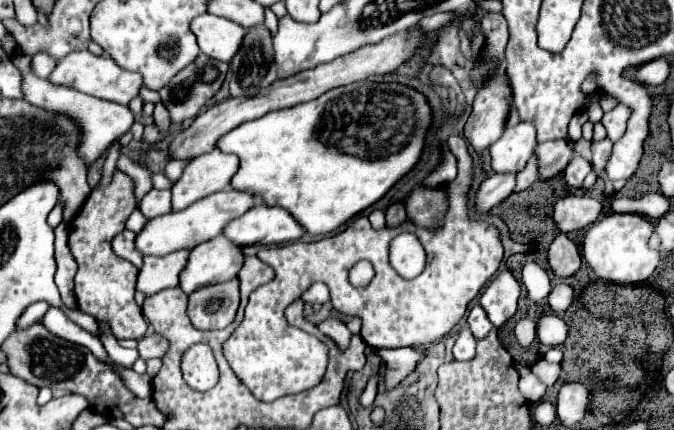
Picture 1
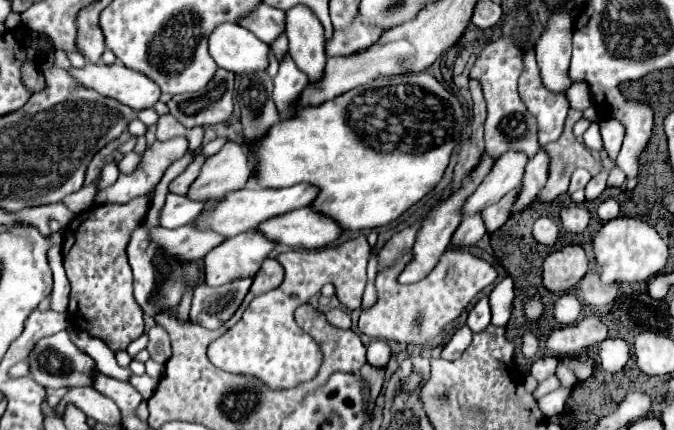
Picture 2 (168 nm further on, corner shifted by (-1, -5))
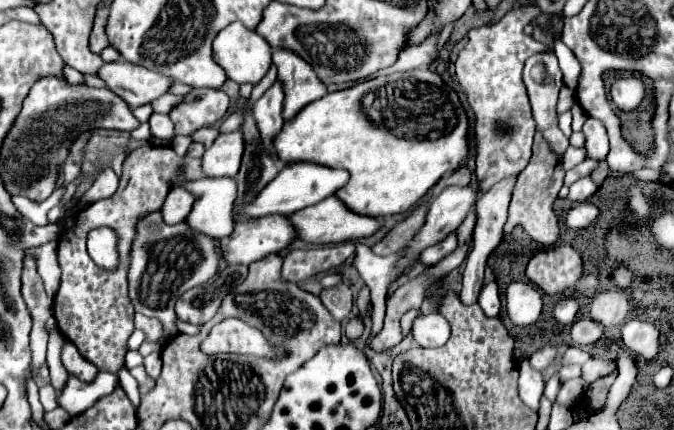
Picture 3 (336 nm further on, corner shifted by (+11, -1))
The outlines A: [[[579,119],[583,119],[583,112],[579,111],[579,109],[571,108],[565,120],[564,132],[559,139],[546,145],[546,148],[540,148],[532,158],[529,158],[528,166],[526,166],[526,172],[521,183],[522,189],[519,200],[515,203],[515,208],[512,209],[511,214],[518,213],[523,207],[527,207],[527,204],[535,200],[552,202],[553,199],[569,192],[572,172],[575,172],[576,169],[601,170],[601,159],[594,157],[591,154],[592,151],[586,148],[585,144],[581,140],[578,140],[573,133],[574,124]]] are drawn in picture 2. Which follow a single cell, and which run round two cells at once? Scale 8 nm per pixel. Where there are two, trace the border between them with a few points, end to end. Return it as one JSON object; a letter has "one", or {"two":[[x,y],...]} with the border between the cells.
{"A":{"two":[[545,148],[544,150],[550,159],[549,170],[547,180],[535,196],[535,199]]}}

